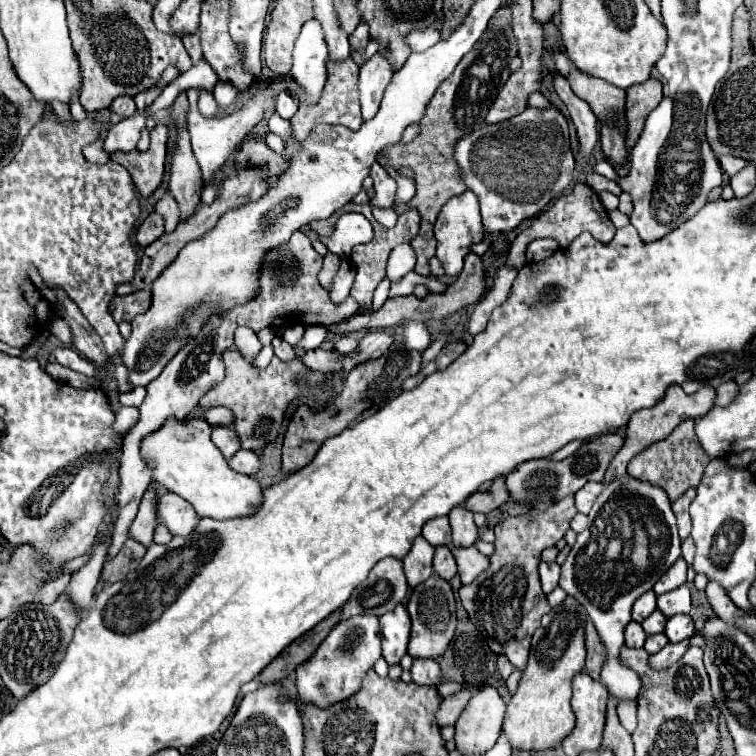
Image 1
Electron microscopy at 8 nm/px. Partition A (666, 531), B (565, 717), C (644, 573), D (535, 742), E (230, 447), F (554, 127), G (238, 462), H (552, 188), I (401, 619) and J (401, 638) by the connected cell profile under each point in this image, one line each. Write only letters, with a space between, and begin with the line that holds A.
A C
B D
E
F H
G
I J

